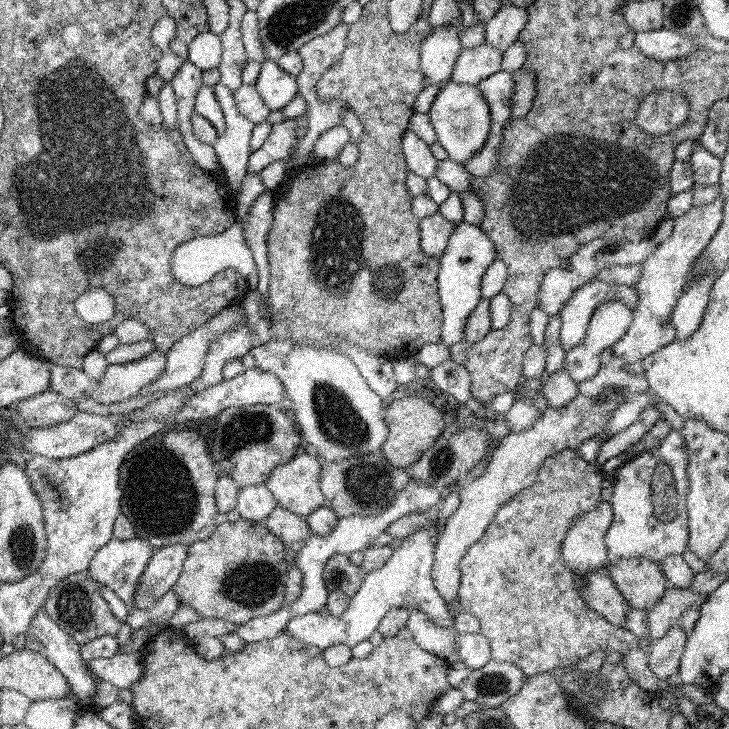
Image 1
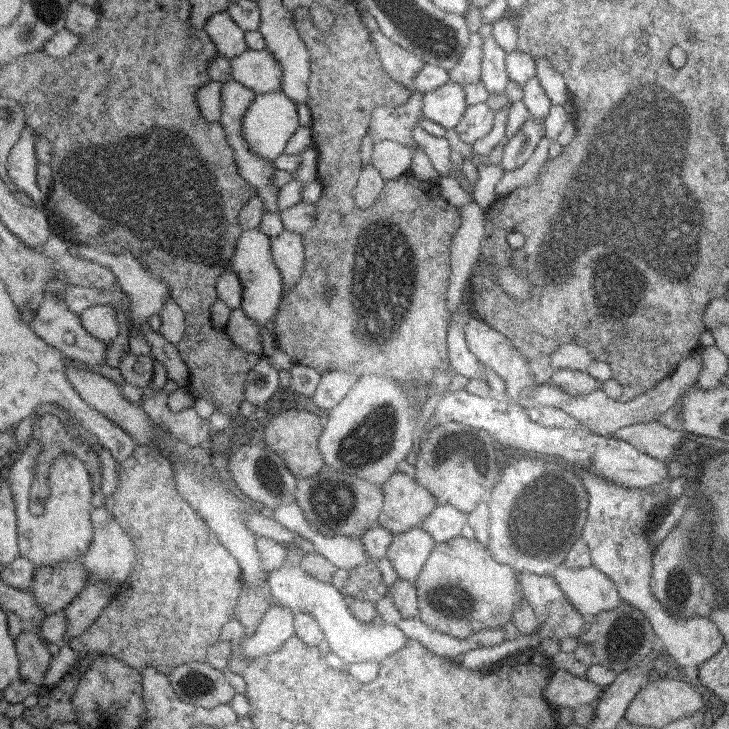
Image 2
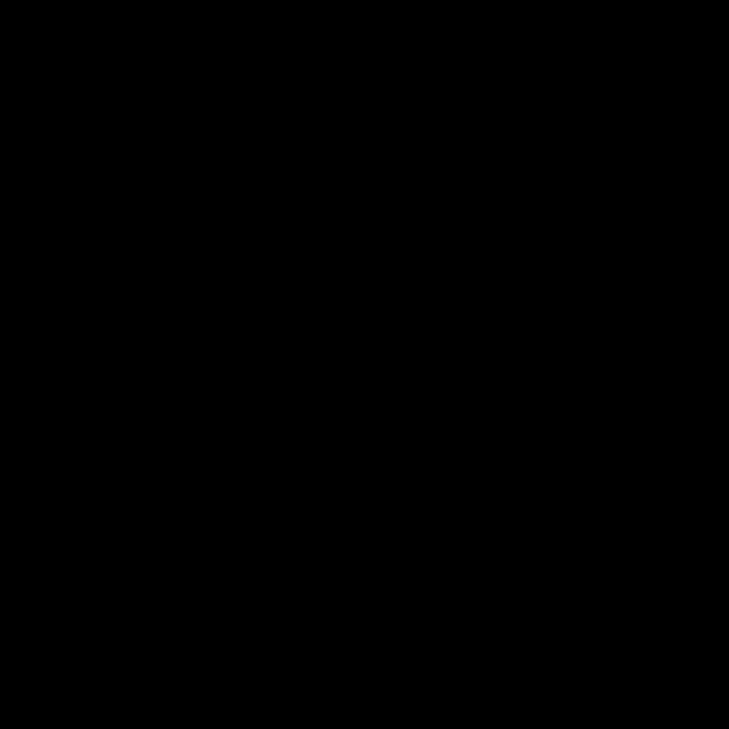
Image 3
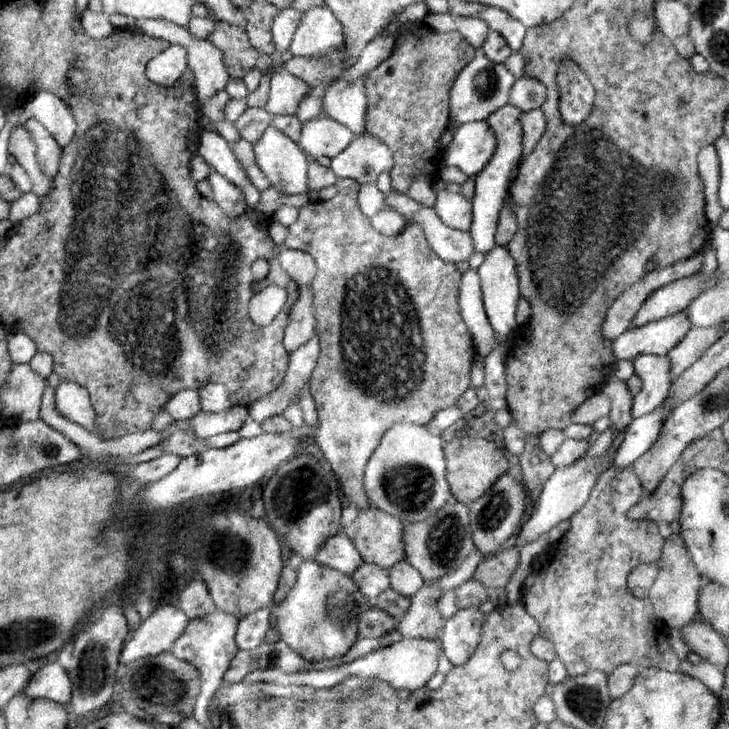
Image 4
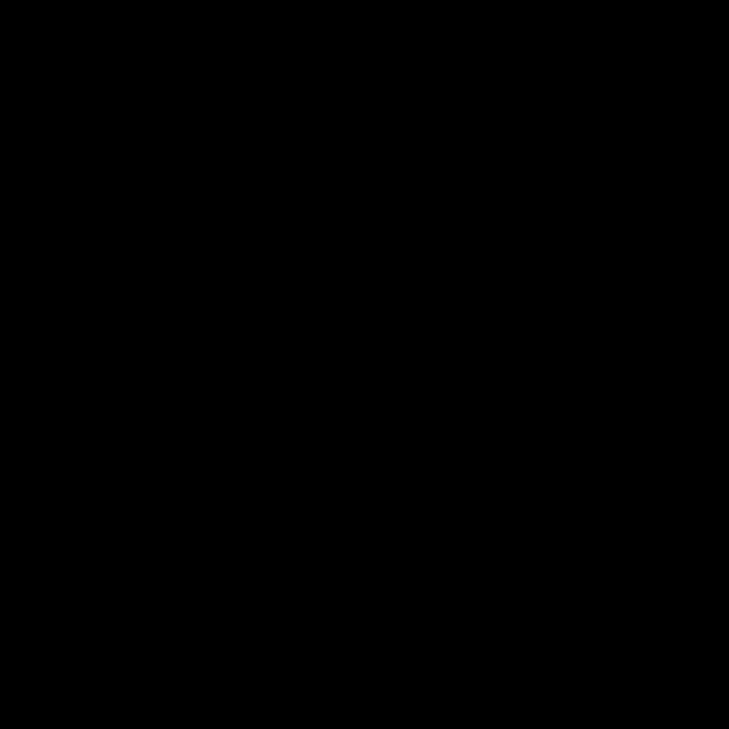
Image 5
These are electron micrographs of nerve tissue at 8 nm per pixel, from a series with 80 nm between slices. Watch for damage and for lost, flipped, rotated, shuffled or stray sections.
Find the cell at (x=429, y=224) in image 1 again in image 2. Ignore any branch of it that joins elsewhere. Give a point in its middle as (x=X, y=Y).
(x=286, y=248)

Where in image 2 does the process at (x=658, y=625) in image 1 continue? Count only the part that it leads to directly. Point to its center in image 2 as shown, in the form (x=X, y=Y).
(x=22, y=604)

